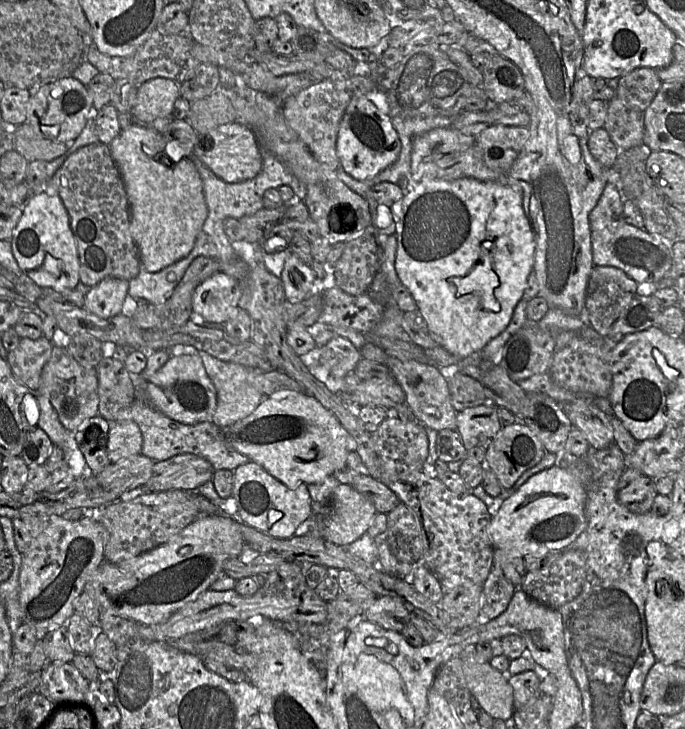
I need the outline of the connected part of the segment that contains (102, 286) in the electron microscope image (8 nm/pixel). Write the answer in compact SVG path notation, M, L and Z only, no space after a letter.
M105 278L90 288L83 308L103 319L116 316L122 311L128 289L128 280Z

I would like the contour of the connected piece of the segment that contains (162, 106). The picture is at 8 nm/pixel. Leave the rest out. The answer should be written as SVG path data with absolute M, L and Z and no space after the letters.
M168 78L150 79L138 86L131 114L139 123L172 117L174 103L179 96L175 81Z

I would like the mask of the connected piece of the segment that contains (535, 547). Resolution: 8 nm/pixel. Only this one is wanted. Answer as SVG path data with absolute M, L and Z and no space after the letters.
M563 465L532 475L492 517L489 535L494 547L521 557L570 548L587 525L586 496L585 488Z

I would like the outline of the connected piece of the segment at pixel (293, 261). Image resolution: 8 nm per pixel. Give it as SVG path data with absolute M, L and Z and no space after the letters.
M296 254L286 259L280 279L286 300L299 303L313 296L313 284L317 276L310 265L305 264Z

